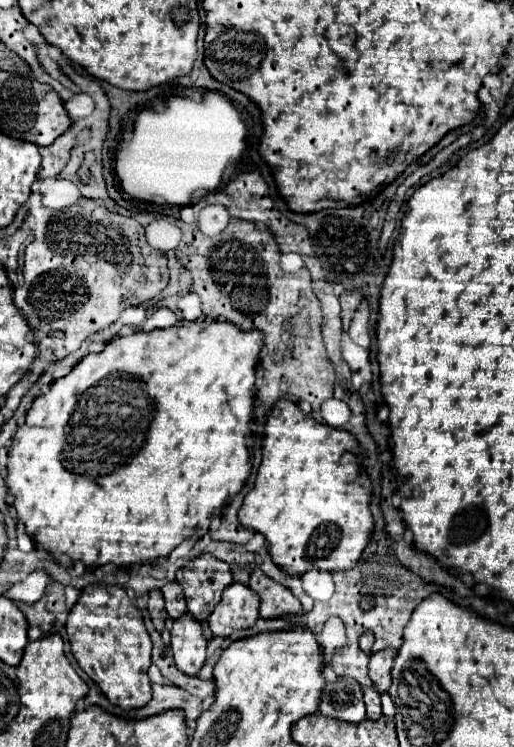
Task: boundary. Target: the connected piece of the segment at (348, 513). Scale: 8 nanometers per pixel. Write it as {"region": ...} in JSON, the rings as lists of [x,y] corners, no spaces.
{"region":[[[279,399],[267,411],[263,461],[255,479],[255,487],[247,493],[239,509],[239,521],[253,531],[259,531],[269,541],[269,553],[277,565],[289,575],[303,575],[307,571],[345,571],[355,567],[373,533],[371,515],[373,487],[367,483],[359,463],[359,441],[353,433],[325,423],[317,423],[303,413],[297,403]]]}

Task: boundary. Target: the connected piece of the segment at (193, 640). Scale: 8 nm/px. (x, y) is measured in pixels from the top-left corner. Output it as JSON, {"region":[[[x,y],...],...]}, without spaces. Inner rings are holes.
{"region":[[[183,613],[179,619],[175,619],[171,629],[171,651],[175,657],[175,665],[183,673],[197,675],[203,667],[207,639],[203,637],[201,623],[193,615]]]}

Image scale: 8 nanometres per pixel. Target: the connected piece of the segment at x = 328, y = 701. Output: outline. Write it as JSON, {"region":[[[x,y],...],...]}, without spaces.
{"region":[[[337,679],[327,683],[319,711],[327,717],[335,717],[349,723],[365,719],[363,691],[355,679]]]}

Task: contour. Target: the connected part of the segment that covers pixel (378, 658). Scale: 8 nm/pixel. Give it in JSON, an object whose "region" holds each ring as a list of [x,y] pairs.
{"region":[[[383,649],[371,655],[369,661],[369,677],[375,683],[375,689],[379,693],[385,693],[391,685],[391,667],[393,667],[395,651],[393,649]]]}

